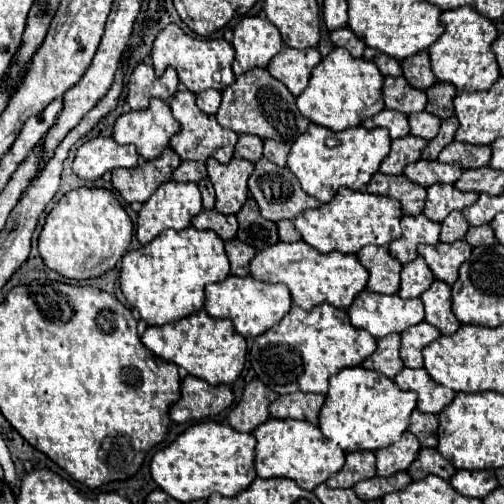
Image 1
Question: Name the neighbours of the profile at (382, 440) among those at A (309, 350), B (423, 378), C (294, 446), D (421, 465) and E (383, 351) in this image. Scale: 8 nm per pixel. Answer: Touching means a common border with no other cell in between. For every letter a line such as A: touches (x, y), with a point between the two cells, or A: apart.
A: touches (336, 372)
B: touches (407, 390)
C: touches (329, 440)
D: apart
E: touches (377, 371)

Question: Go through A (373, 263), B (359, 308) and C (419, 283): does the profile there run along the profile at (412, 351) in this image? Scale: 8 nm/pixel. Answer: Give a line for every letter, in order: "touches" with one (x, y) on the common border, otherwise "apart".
A: apart
B: touches (411, 325)
C: apart

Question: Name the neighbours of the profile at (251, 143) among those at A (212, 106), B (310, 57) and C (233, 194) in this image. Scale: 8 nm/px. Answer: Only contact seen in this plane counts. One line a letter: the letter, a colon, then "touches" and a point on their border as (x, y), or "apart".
A: apart
B: apart
C: touches (244, 159)

